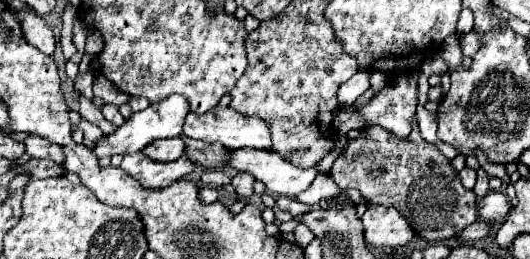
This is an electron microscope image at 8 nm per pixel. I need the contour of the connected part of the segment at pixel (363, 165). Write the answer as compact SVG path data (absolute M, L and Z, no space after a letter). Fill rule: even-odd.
M378 125L362 129L362 135L350 141L346 153L332 165L330 175L338 187L358 189L366 199L374 199L374 203L398 209L402 215L406 215L406 219L410 219L416 235L428 243L452 239L478 219L474 191L460 183L458 171L438 149L430 145L406 145L394 135L384 137L384 129ZM374 169L384 173L378 179L370 179L368 173Z

